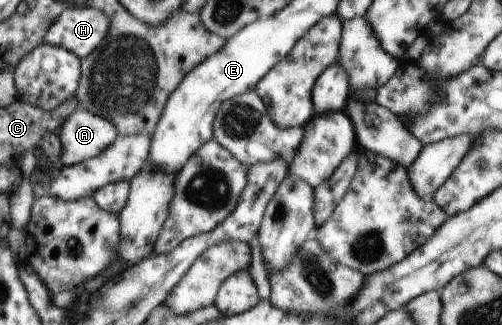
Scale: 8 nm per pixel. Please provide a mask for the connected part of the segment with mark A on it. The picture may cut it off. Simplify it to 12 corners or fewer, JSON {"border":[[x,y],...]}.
{"border":[[79,106],[58,137],[63,165],[98,157],[120,136]]}

